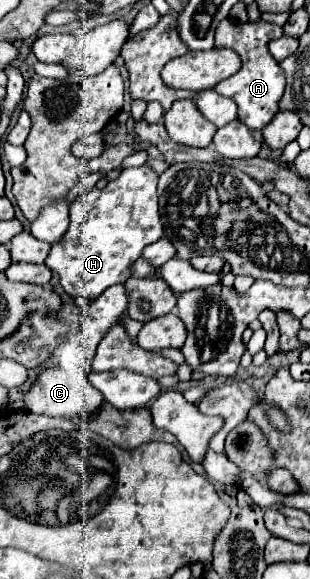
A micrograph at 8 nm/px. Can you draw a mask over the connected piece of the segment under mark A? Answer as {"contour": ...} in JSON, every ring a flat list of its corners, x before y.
{"contour":[[229,18,219,24,217,34,215,34,215,46,231,48,243,60,241,70,237,74,233,74,231,78,219,82,215,86,215,90,237,102,239,120,253,130,263,130,271,122,271,118,279,110,279,100,281,100,283,90,285,90,285,72,279,66,279,62,273,60,273,56,269,54,269,48,267,48,269,40,281,38,281,36,283,36,283,30,277,24,263,22,263,20,239,24,239,22,233,22]]}

